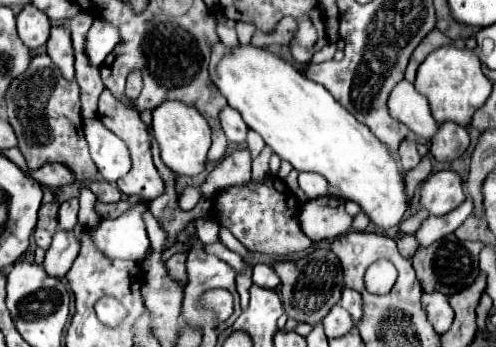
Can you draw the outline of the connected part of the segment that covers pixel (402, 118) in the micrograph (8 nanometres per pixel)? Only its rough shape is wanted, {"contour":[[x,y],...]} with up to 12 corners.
{"contour":[[399,81],[387,105],[391,117],[417,137],[435,137],[439,125],[413,83]]}

